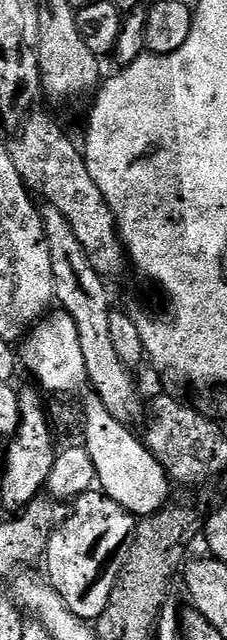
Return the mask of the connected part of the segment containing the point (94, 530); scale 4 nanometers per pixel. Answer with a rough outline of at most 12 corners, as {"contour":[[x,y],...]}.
{"contour":[[101,490],[73,500],[44,575],[96,621],[128,561],[136,516]]}

